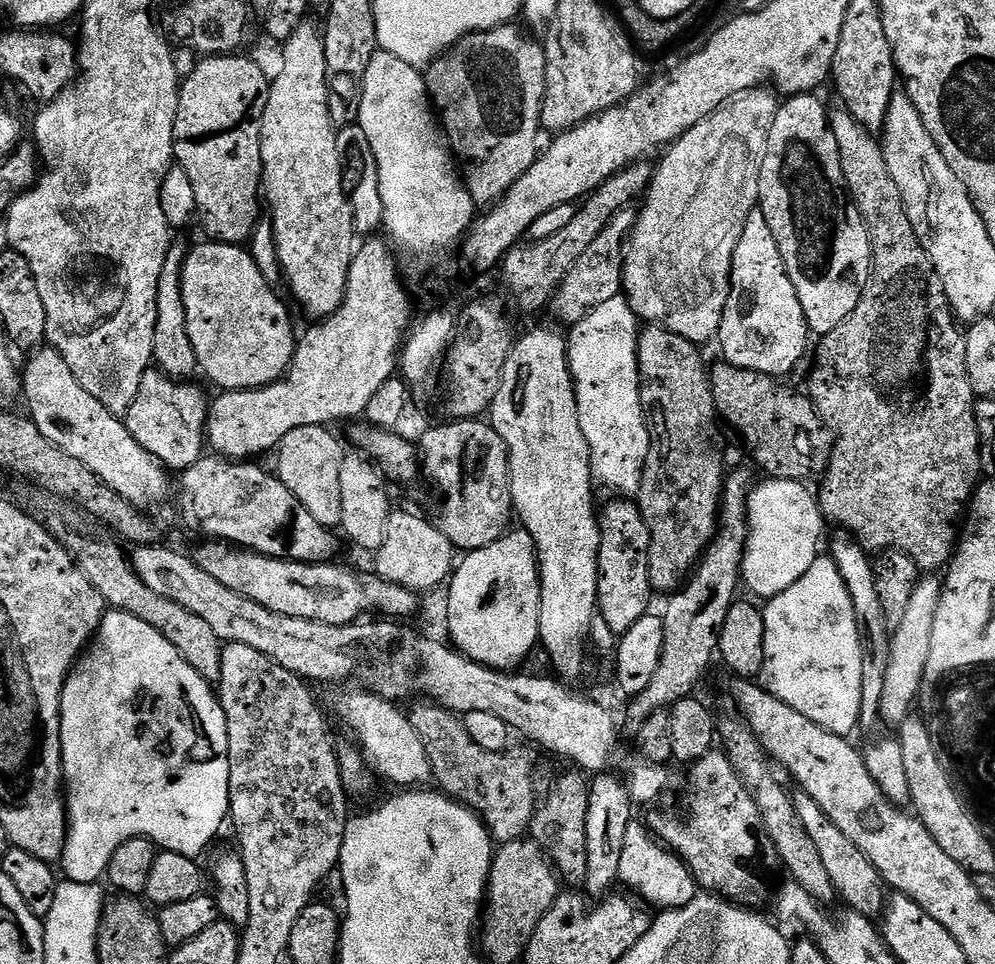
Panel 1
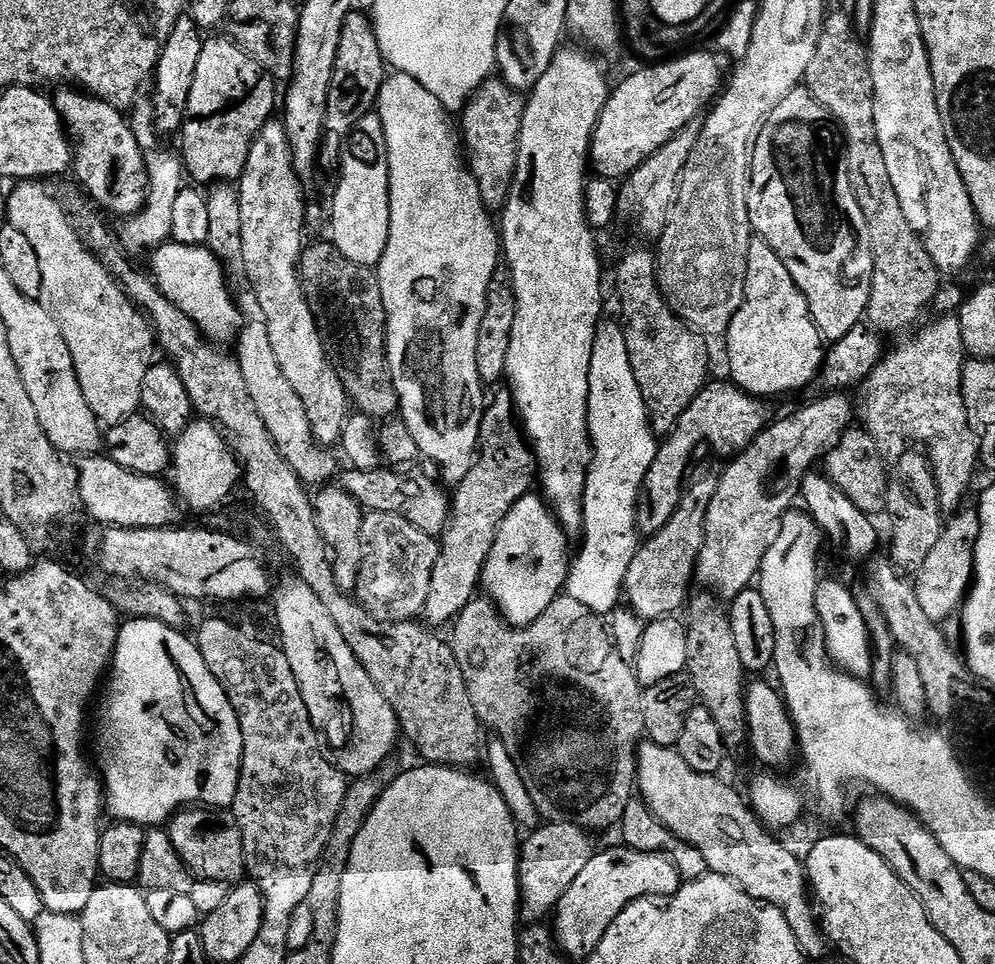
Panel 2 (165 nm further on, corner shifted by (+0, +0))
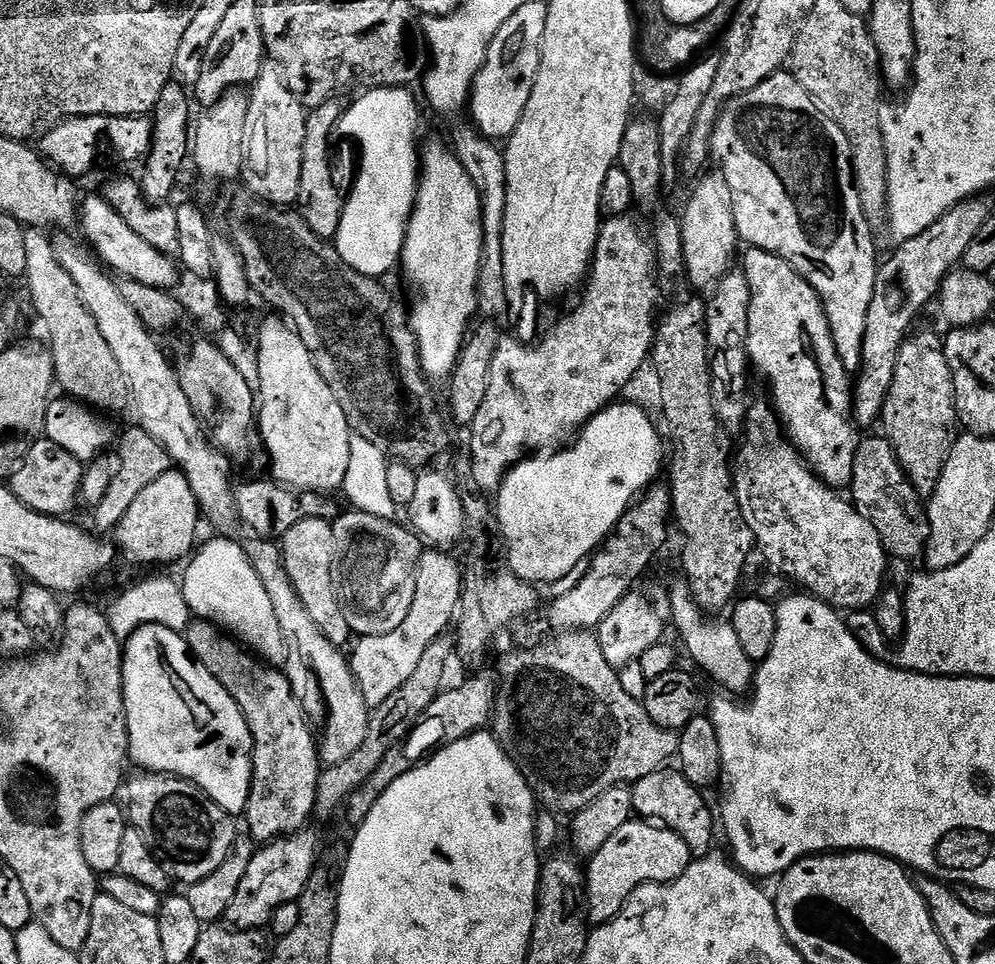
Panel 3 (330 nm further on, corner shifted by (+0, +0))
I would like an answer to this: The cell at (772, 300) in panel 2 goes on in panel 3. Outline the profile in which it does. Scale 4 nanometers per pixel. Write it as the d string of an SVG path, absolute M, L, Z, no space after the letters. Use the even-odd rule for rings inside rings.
M749 247L748 253L744 256L744 264L742 271L746 274L746 278L750 282L750 330L748 331L748 359L751 367L756 368L762 375L768 379L768 388L772 391L770 395L771 403L776 409L777 416L780 417L780 423L793 444L796 445L797 452L804 458L804 463L811 468L812 472L822 481L823 484L837 490L851 489L852 479L854 478L854 462L858 454L858 446L862 439L862 432L859 427L854 426L852 419L852 389L853 381L850 379L850 373L846 370L846 366L842 366L842 358L838 358L838 350L834 346L834 338L832 331L828 325L828 316L824 312L824 304L820 300L820 295L794 271L790 265L782 259L781 256L770 254L761 248Z

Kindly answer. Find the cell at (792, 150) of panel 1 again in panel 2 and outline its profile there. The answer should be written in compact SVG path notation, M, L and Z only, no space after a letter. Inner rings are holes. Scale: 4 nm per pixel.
M801 86L790 90L764 119L760 134L752 145L752 181L748 191L748 217L753 233L782 258L790 278L808 300L808 309L821 337L831 342L846 338L856 324L865 319L872 289L872 251L862 218L862 206L850 190L844 165L844 142L838 125L828 111Z

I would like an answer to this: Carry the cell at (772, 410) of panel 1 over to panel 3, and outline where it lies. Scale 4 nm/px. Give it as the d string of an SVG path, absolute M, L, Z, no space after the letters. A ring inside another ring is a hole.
M877 434L861 439L854 462L854 478L850 499L858 514L878 530L880 541L889 557L900 560L920 560L928 547L928 514L925 501L917 495L908 476L902 470L894 454L892 444L883 435Z

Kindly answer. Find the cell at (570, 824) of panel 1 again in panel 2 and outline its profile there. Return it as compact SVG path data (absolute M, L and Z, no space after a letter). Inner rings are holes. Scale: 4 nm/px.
M561 594L554 602L550 602L550 606L546 606L546 610L538 619L530 622L525 628L518 628L509 626L491 600L473 598L460 611L451 628L452 653L462 670L462 678L466 678L470 706L474 706L474 714L479 718L481 725L485 729L493 728L496 731L493 732L495 739L500 740L502 746L506 746L510 758L514 758L514 766L518 766L518 774L522 774L522 782L526 782L526 791L530 794L530 798L534 798L534 806L538 806L541 817L548 822L556 822L561 818L578 818L580 827L585 830L615 829L620 823L626 806L634 798L636 754L644 736L644 723L642 722L642 687L636 678L636 670L633 665L625 662L622 654L618 654L605 617L597 616L589 607L582 606L577 599Z

